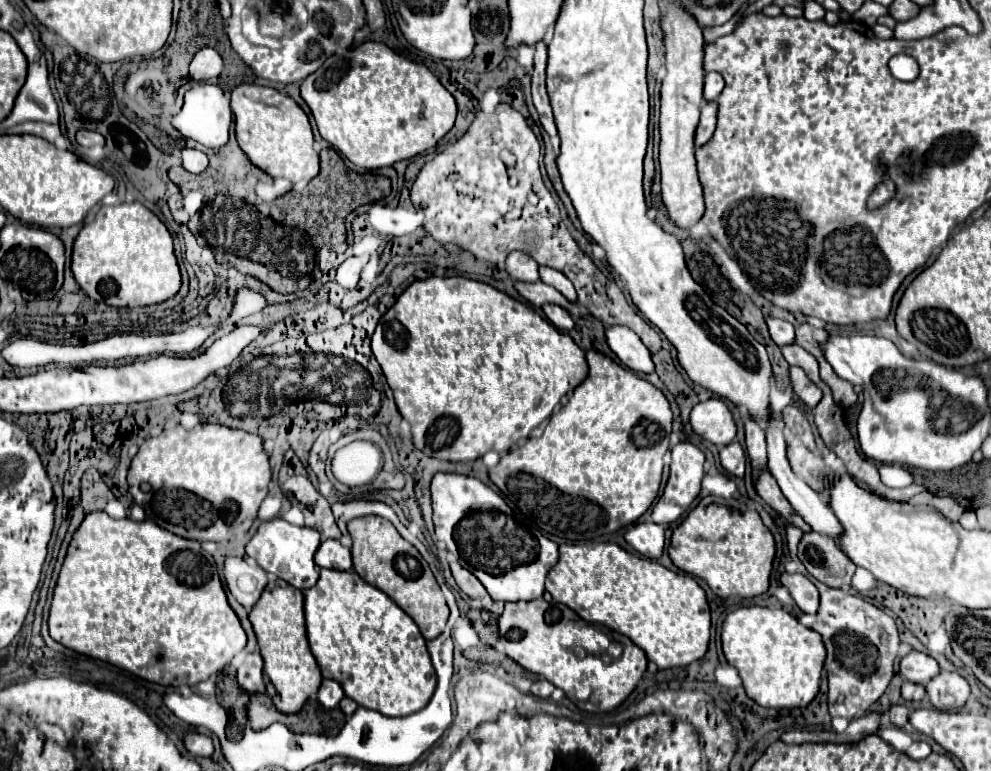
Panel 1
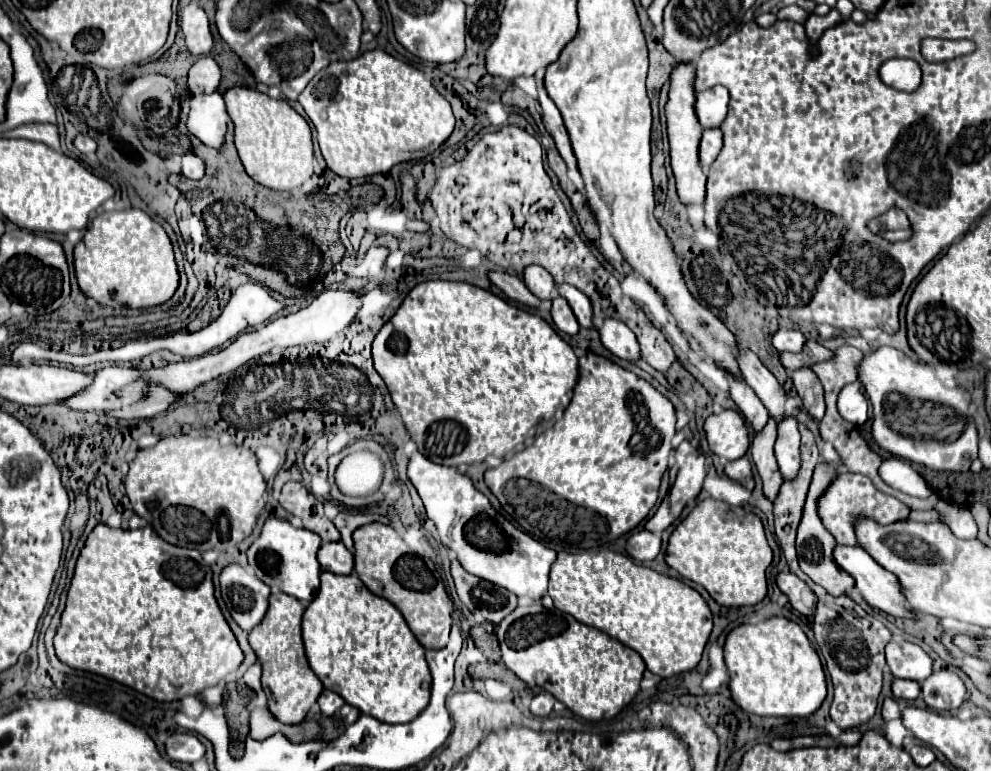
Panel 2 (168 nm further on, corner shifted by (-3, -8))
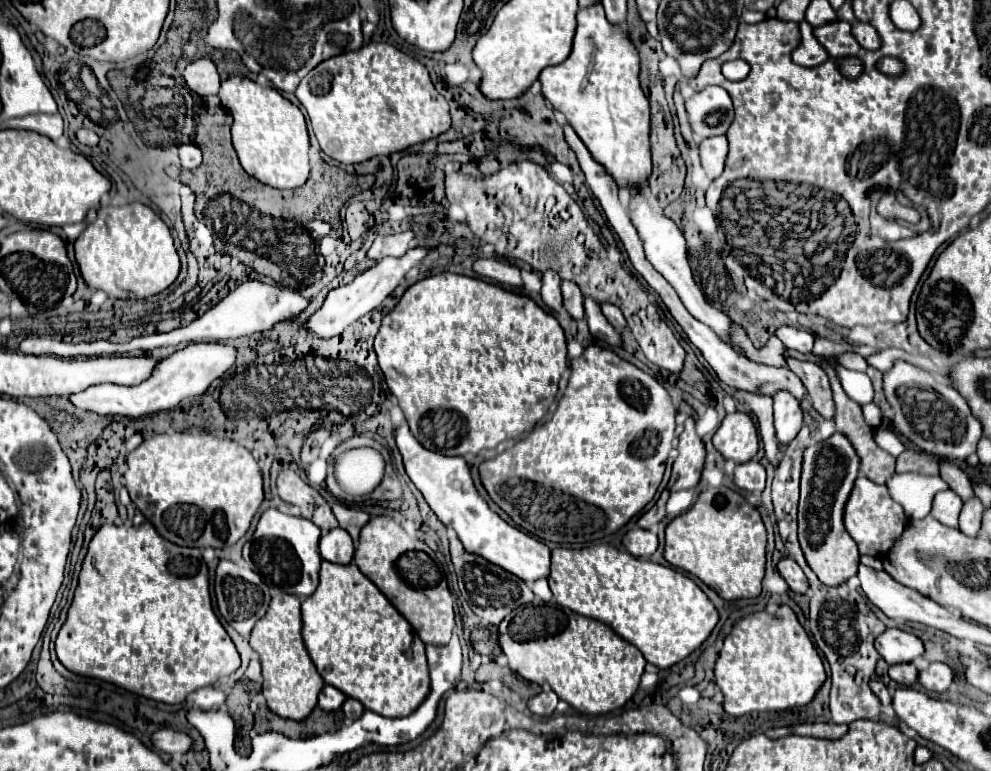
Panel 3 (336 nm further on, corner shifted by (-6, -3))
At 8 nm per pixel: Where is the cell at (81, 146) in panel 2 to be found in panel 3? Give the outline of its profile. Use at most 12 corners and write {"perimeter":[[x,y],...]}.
{"perimeter":[[81,128],[77,131],[78,141],[94,147],[99,136],[92,130]]}

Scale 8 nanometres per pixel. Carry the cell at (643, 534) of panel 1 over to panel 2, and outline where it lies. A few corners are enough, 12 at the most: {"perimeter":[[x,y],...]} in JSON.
{"perimeter":[[647,529],[627,539],[625,551],[635,561],[651,561],[661,539]]}

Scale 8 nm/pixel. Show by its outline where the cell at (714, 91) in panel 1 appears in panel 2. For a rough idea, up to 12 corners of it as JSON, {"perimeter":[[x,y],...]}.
{"perimeter":[[721,85],[697,93],[703,129],[721,127],[729,91]]}

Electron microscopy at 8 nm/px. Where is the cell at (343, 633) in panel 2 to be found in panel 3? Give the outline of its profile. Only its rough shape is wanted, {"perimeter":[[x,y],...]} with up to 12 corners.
{"perimeter":[[322,562],[302,638],[380,716],[430,692],[424,642],[354,564]]}

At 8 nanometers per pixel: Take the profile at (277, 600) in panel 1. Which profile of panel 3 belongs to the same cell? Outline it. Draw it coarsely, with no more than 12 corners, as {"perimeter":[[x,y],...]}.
{"perimeter":[[274,596],[252,630],[262,694],[304,720],[324,680],[302,640],[300,600]]}

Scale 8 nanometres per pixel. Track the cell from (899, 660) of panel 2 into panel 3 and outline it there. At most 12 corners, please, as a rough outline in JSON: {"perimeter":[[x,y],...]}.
{"perimeter":[[900,628],[880,634],[876,650],[890,666],[924,656],[922,640]]}

